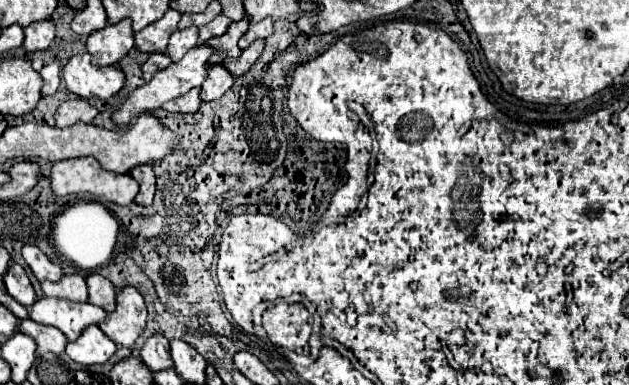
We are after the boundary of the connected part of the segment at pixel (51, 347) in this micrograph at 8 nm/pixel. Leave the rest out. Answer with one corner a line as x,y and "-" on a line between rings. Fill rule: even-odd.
31,319
21,321
19,331
33,337
37,343
37,355
45,355
45,353
53,353
53,355
61,355
67,347
67,337
55,329
55,327
47,327
41,323
35,323

